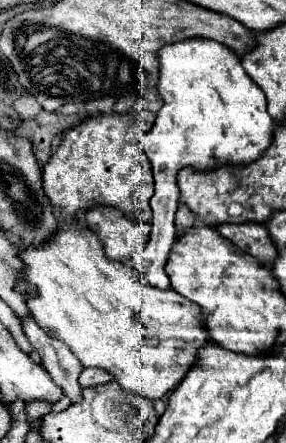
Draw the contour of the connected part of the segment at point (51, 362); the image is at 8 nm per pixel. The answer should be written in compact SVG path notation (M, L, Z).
M24 318L22 328L32 344L32 348L40 354L40 364L44 370L56 380L56 384L64 390L64 394L70 398L70 402L80 402L82 400L82 388L78 384L78 376L84 370L82 362L70 352L70 348L56 340L50 338L36 322L34 318Z

